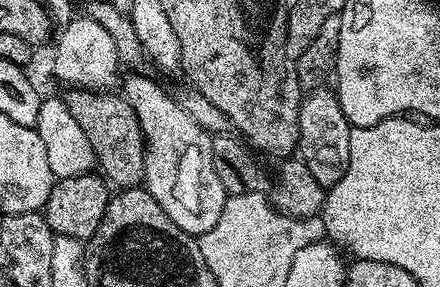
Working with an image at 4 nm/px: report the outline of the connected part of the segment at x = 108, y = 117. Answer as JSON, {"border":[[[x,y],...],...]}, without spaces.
{"border":[[[72,87],[67,92],[62,99],[70,115],[74,115],[78,127],[86,131],[86,139],[90,139],[99,172],[120,189],[139,186],[144,180],[144,136],[138,115],[134,115],[134,107],[130,107],[123,95],[116,94],[115,97],[112,91]]]}

